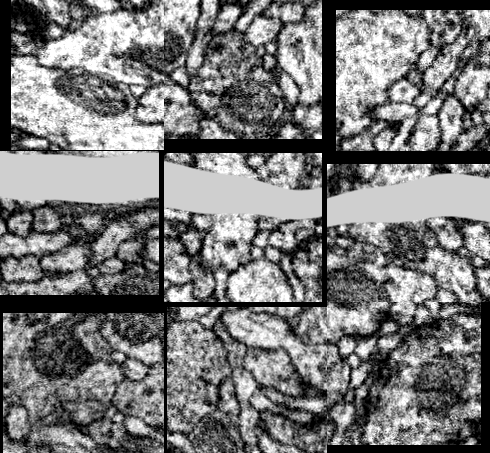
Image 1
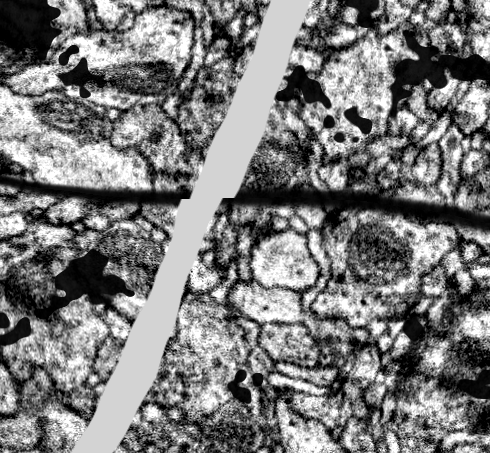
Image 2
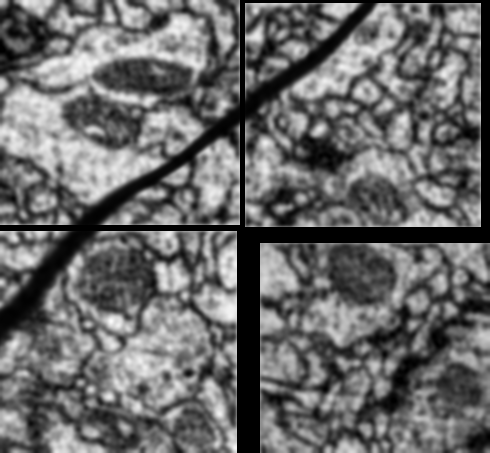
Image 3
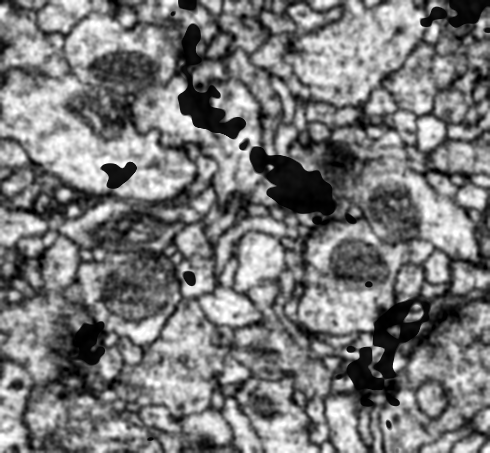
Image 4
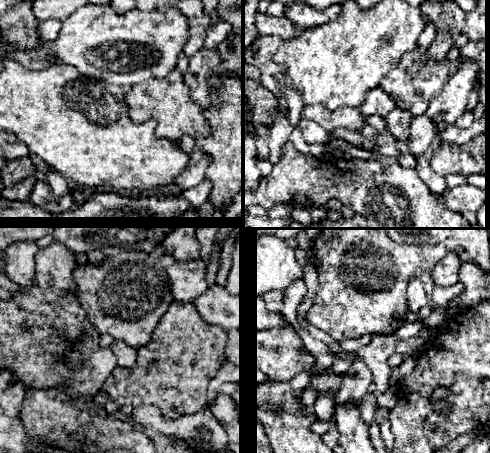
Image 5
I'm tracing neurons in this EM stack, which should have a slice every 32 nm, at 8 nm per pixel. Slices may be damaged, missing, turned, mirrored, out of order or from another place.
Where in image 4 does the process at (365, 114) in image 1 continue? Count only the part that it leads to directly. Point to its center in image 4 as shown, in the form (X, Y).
(343, 63)

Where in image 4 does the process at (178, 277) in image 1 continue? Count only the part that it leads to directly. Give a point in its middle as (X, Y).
(191, 243)

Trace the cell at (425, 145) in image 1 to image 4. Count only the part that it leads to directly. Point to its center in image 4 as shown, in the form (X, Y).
(432, 131)

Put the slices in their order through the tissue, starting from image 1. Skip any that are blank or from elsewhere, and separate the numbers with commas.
1, 2, 3, 5, 4

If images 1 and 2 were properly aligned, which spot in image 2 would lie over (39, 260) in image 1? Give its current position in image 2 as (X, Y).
(26, 217)

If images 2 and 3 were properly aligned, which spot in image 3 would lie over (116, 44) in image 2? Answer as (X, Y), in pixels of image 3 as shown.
(135, 40)

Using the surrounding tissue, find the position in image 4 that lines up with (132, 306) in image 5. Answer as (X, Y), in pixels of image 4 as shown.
(139, 305)

